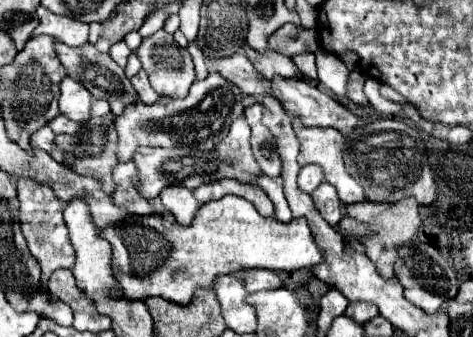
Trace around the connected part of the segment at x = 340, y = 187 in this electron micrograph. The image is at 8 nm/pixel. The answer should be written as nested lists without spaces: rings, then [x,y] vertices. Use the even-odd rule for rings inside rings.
[[[297,117],[293,119],[293,129],[295,129],[295,135],[301,143],[301,153],[299,153],[299,165],[309,165],[309,163],[315,163],[315,165],[321,165],[323,171],[325,171],[325,177],[327,177],[327,183],[331,183],[337,193],[339,193],[339,199],[345,203],[345,205],[351,205],[351,203],[359,203],[359,201],[365,201],[367,195],[365,195],[365,189],[359,185],[357,179],[353,179],[345,165],[343,165],[343,149],[345,149],[345,137],[337,131],[337,129],[331,129],[331,127],[305,127]]]

